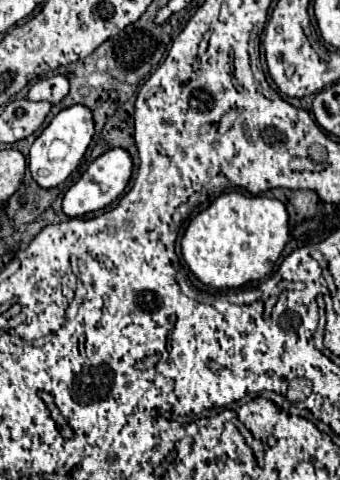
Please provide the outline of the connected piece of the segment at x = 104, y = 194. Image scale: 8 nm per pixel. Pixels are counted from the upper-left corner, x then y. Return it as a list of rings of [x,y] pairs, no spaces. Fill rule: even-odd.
[[[111,148],[105,154],[101,154],[97,160],[93,160],[87,170],[83,172],[83,176],[77,180],[77,184],[73,184],[65,196],[63,196],[63,212],[69,218],[77,218],[77,216],[85,216],[89,212],[97,212],[101,208],[105,208],[107,204],[111,204],[127,186],[129,178],[131,178],[131,170],[133,170],[133,158],[127,150],[123,148]]]

